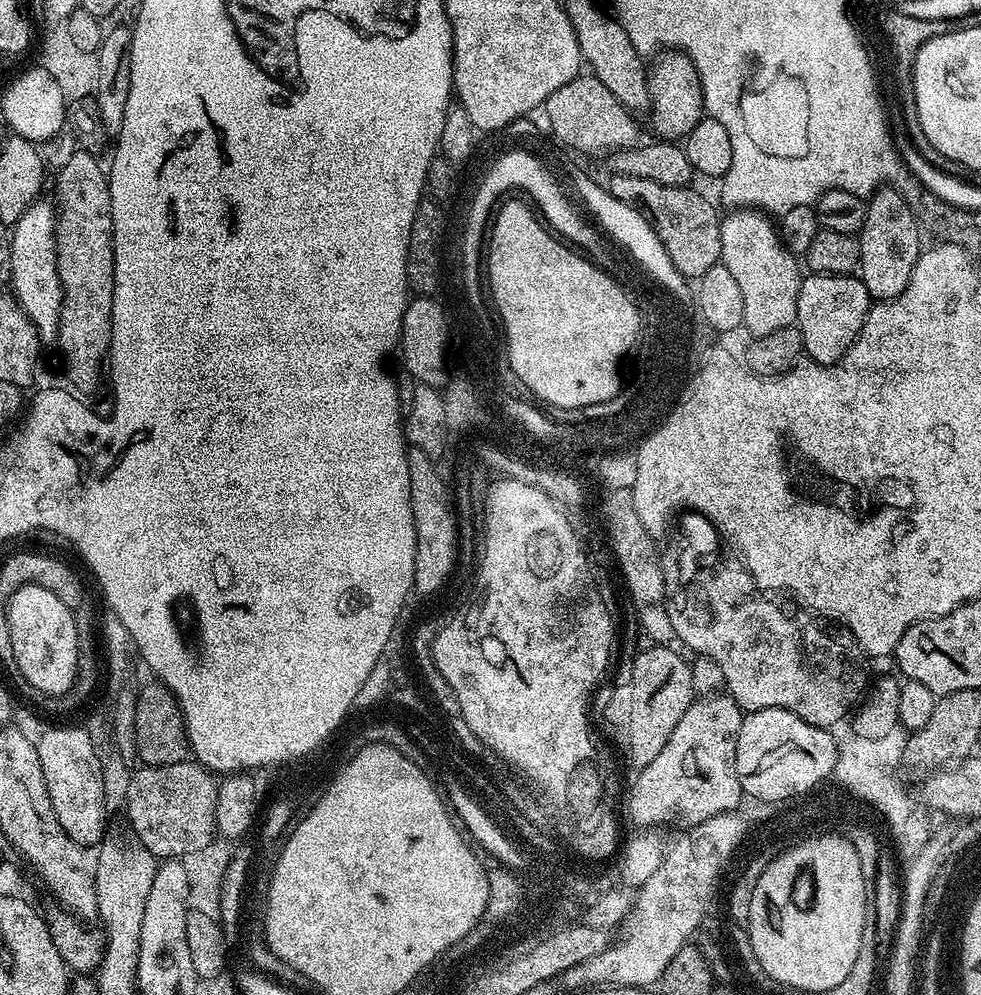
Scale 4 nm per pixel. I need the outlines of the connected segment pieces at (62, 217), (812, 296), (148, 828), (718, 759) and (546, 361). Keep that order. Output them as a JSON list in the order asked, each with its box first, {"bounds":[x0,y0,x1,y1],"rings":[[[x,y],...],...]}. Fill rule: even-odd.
[{"bounds":[54,150,114,394],"rings":[[[76,150],[76,153],[74,153],[73,156],[70,157],[69,160],[61,166],[60,173],[58,173],[56,176],[56,200],[54,199],[55,207],[58,209],[56,214],[56,269],[58,270],[58,274],[60,275],[60,284],[62,287],[64,287],[64,305],[62,306],[62,310],[60,311],[60,334],[58,337],[58,349],[60,348],[61,354],[64,355],[64,376],[69,380],[69,382],[67,381],[67,383],[71,385],[73,389],[75,389],[74,387],[76,387],[78,391],[85,392],[85,394],[93,393],[102,384],[102,379],[100,379],[100,368],[102,372],[102,365],[105,363],[108,354],[108,347],[110,346],[110,342],[112,341],[112,303],[114,302],[114,250],[112,249],[112,211],[110,210],[110,186],[108,185],[108,174],[105,165],[100,165],[100,162],[101,161],[97,159],[97,157],[91,156],[89,152]]]},{"bounds":[795,275,870,364],"rings":[[[805,275],[800,281],[795,327],[802,334],[807,359],[814,364],[838,363],[862,330],[869,307],[870,297],[859,275]]]},{"bounds":[124,760,218,860],"rings":[[[185,760],[160,766],[143,765],[129,775],[129,784],[124,812],[127,812],[130,824],[140,840],[139,845],[158,860],[196,856],[207,851],[217,837],[216,808],[218,782],[207,768],[194,760]]]},{"bounds":[627,694,745,830],"rings":[[[727,694],[693,699],[686,714],[682,714],[682,719],[678,721],[678,726],[674,726],[670,742],[662,746],[662,751],[658,758],[654,758],[654,762],[635,773],[636,781],[629,792],[627,789],[628,816],[640,827],[637,829],[648,830],[656,826],[652,824],[668,824],[671,820],[681,820],[684,826],[696,825],[703,820],[714,818],[715,815],[735,812],[740,808],[742,793],[736,773],[736,739],[744,718],[745,713]]]},{"bounds":[486,198,635,410],"rings":[[[508,198],[497,207],[492,221],[492,231],[486,240],[486,270],[488,266],[486,284],[488,288],[492,287],[492,300],[496,303],[496,308],[494,306],[495,315],[500,322],[505,324],[509,365],[537,401],[538,399],[545,400],[546,403],[553,404],[553,409],[556,410],[579,409],[594,406],[595,403],[604,403],[611,400],[621,387],[621,380],[616,372],[616,360],[623,354],[626,341],[632,340],[635,324],[634,313],[631,306],[626,306],[621,289],[613,288],[611,282],[607,280],[607,274],[602,269],[595,268],[591,262],[591,259],[585,258],[579,251],[573,250],[567,243],[557,240],[551,232],[547,232],[541,217],[524,201]]]}]

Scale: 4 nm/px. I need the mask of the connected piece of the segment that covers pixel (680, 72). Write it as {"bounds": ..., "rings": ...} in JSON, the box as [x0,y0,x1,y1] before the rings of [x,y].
{"bounds":[648,50,706,142],"rings":[[[664,50],[655,57],[654,66],[651,65],[648,75],[648,89],[651,92],[650,113],[652,112],[652,126],[655,132],[668,142],[676,142],[681,138],[688,136],[694,126],[704,119],[706,113],[704,110],[704,91],[700,85],[700,75],[694,66],[694,62],[685,52],[675,50]]]}

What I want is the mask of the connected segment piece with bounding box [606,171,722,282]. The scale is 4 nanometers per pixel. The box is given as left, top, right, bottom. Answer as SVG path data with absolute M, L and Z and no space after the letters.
M617 171L615 175L606 180L609 194L618 198L618 202L626 202L640 209L640 213L650 222L654 234L658 234L658 242L662 242L666 254L670 254L670 262L674 262L678 274L685 281L700 281L710 266L720 263L722 216L716 213L715 203L712 205L702 193L695 192L692 186L662 186L662 182L654 182L650 178L634 178L622 171Z

